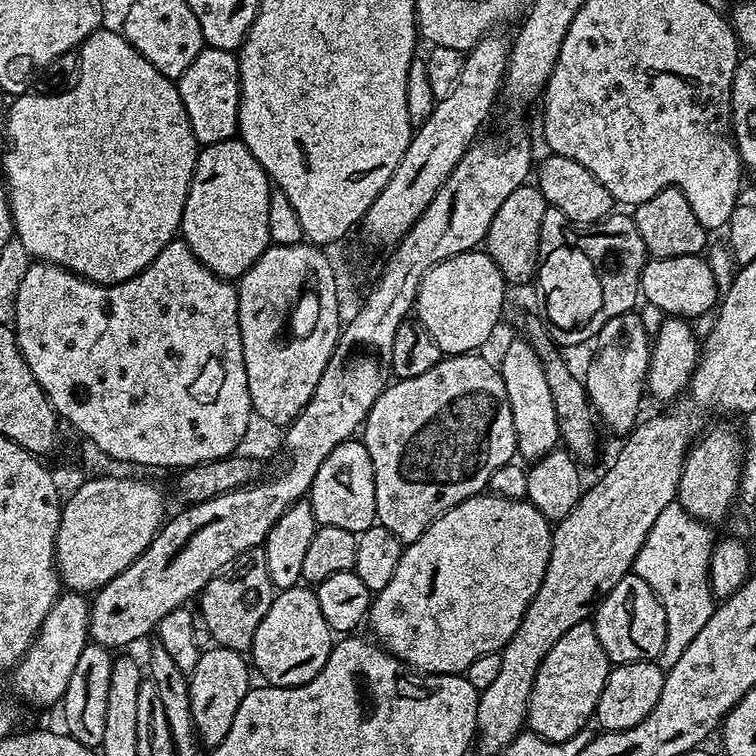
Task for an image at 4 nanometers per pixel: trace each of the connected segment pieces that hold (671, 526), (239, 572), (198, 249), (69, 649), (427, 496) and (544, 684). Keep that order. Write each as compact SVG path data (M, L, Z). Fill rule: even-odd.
M673 502L658 514L654 526L650 526L650 534L646 534L646 542L642 542L642 550L638 550L636 561L632 564L632 572L662 602L662 610L666 610L666 642L662 646L662 654L658 658L661 668L667 670L682 658L686 646L694 642L694 638L702 631L702 626L710 622L717 601L708 584L708 567L712 561L714 539L707 523L695 520L678 502Z
M263 547L251 548L238 554L229 567L204 587L198 597L200 616L219 647L244 654L251 649L254 630L258 630L258 622L262 622L266 610L270 610L273 595Z
M238 138L205 144L197 151L179 235L215 276L229 282L244 276L270 247L270 194L273 185Z
M64 590L57 596L54 606L50 606L50 612L42 622L40 632L10 673L12 692L18 699L37 704L40 708L59 705L63 701L66 686L70 686L70 674L74 674L74 666L78 666L78 658L90 642L89 607L89 597L79 592Z
M465 354L462 356L448 356L442 358L426 374L418 374L418 378L406 378L396 380L385 387L384 392L374 402L370 414L364 419L362 425L362 442L366 446L366 454L370 454L370 462L374 470L374 502L376 503L376 518L390 534L397 536L401 545L407 546L414 543L419 536L431 526L432 523L448 508L455 504L461 504L466 498L479 496L485 491L484 488L492 480L492 475L499 468L504 468L511 462L512 456L517 455L516 435L514 434L514 418L510 414L510 402L504 399L504 383L500 377L500 369L495 363L492 364L484 354ZM436 392L444 400L436 400Z
M595 623L570 626L570 630L550 646L550 654L546 654L538 666L528 703L527 727L544 740L556 743L566 742L587 729L596 715L598 698L606 686L609 671L610 661L602 650L602 642L598 642Z

